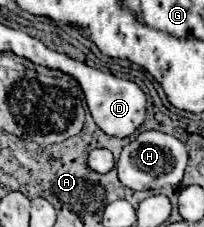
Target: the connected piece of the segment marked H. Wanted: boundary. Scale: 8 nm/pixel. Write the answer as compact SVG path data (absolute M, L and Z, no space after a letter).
M155 130L141 132L131 144L123 148L117 162L119 180L131 190L159 190L163 186L177 186L183 180L185 166L187 166L185 146L175 136Z

